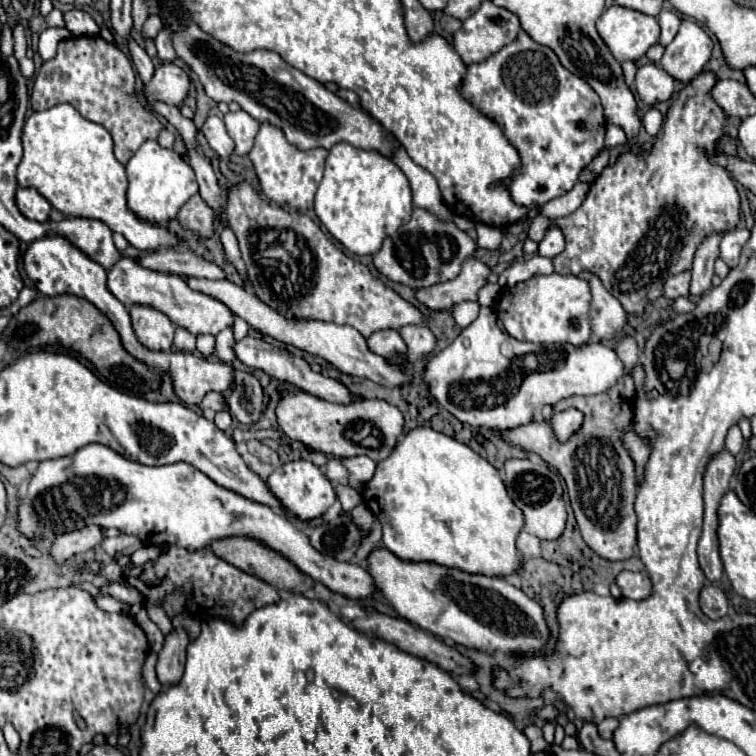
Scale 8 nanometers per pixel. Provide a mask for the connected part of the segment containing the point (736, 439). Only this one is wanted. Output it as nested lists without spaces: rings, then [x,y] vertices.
[[[731,427],[729,433],[727,433],[727,441],[725,441],[725,449],[731,453],[731,455],[737,455],[743,447],[743,435],[739,431],[739,427]]]

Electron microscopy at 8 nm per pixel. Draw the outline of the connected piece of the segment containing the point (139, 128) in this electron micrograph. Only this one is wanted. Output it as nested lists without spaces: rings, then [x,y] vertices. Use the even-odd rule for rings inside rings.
[[[101,35],[69,37],[59,43],[57,57],[43,63],[31,95],[35,111],[61,103],[73,105],[85,119],[101,123],[115,141],[115,157],[125,165],[147,139],[157,139],[161,123],[153,111],[143,109],[135,97],[135,73],[131,59]]]

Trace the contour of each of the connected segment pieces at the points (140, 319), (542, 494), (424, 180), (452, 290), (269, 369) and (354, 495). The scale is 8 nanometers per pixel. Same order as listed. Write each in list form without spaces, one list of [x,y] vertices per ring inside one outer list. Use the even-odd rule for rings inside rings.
[[[131,305],[129,315],[133,321],[135,335],[141,345],[153,351],[169,351],[173,343],[175,323],[161,311],[149,305]]]
[[[511,459],[511,461],[505,461],[503,473],[505,473],[503,481],[507,485],[509,497],[525,515],[525,527],[523,529],[527,533],[539,537],[539,539],[547,539],[547,541],[557,539],[563,533],[565,521],[567,521],[563,487],[561,487],[561,479],[559,479],[557,471],[553,473],[549,469],[549,465],[537,463],[531,459]]]
[[[399,149],[395,155],[393,155],[395,163],[401,167],[401,171],[407,175],[409,183],[411,183],[411,189],[413,189],[413,203],[421,209],[427,209],[443,219],[451,219],[455,221],[457,227],[461,227],[463,231],[471,229],[473,223],[459,217],[459,215],[453,215],[445,205],[443,205],[443,199],[441,199],[441,193],[439,193],[439,187],[437,187],[437,181],[435,177],[431,177],[431,173],[427,173],[423,167],[415,165],[409,155]]]
[[[469,257],[463,263],[457,279],[431,285],[431,287],[421,287],[417,289],[415,297],[421,305],[433,311],[447,311],[463,301],[477,299],[477,293],[481,287],[487,285],[489,275],[491,275],[491,269],[483,261]]]
[[[247,335],[245,339],[235,341],[233,351],[235,351],[235,357],[243,365],[247,365],[251,369],[263,369],[269,377],[279,379],[279,381],[287,381],[287,383],[291,383],[291,385],[295,385],[295,387],[299,387],[299,389],[303,389],[303,391],[319,397],[319,399],[333,401],[333,403],[351,403],[353,401],[353,397],[347,391],[347,387],[343,387],[335,379],[329,379],[329,377],[323,377],[321,373],[315,373],[303,357],[297,357],[297,355],[289,353],[285,347],[275,347],[275,345],[271,345],[271,343],[263,341],[263,339],[253,339],[253,337]]]
[[[337,485],[337,487],[335,487],[335,493],[337,493],[337,499],[341,501],[341,505],[343,505],[343,511],[345,511],[345,513],[349,513],[351,509],[355,509],[355,507],[363,501],[361,493],[359,493],[359,491],[355,491],[353,487]]]

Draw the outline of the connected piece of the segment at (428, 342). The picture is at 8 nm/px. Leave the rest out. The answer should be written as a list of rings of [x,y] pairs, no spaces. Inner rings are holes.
[[[405,325],[399,329],[399,335],[407,343],[407,355],[411,363],[429,355],[435,347],[435,335],[427,325]]]

